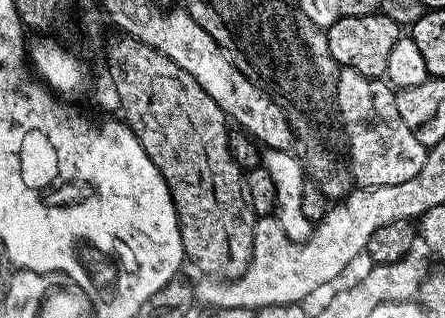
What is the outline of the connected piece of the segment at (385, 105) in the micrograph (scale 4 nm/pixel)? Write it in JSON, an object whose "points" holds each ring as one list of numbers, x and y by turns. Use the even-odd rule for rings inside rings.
{"points":[[339,68,336,113,344,130,345,144,350,144,350,176,359,186,405,183,424,167,427,146,422,145,420,139,412,135,408,123,400,119,395,90,385,80]]}

